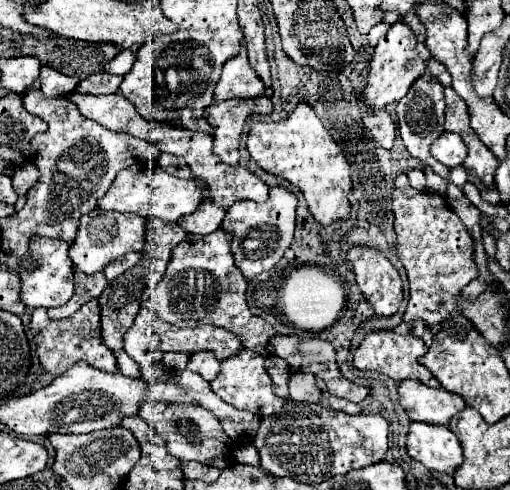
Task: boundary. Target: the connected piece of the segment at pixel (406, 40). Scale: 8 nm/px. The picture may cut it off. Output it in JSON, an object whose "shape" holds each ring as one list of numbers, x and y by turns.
{"shape":[[394,22,390,30,380,38,378,46,374,48,372,60,370,60,370,72,368,72,368,84,362,90,362,98,370,108,384,108,392,102,398,102,408,88,412,86,412,80,424,72,426,60,430,60,432,54,426,46,418,44,416,36,406,22]]}

